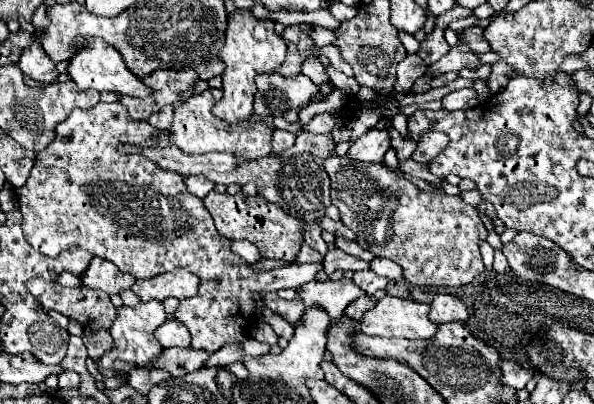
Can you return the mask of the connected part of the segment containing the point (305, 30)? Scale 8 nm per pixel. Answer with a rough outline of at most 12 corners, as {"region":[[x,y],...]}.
{"region":[[311,24],[287,26],[281,34],[285,42],[293,42],[297,52],[307,60],[311,40]]}

